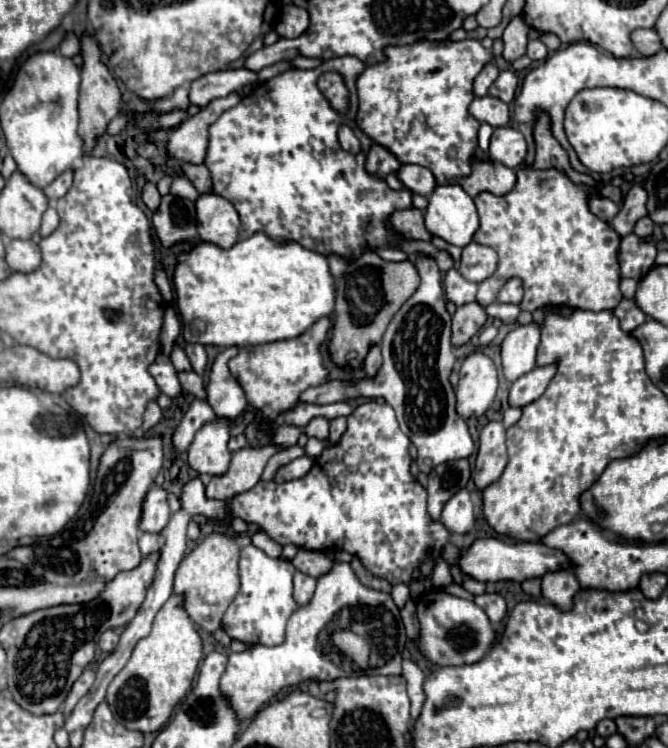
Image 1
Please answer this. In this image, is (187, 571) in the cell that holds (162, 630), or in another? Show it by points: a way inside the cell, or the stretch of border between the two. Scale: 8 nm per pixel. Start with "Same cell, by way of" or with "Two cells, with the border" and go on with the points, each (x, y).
Two cells, with the border (173, 593), (180, 593), (185, 596), (184, 608), (203, 633)

